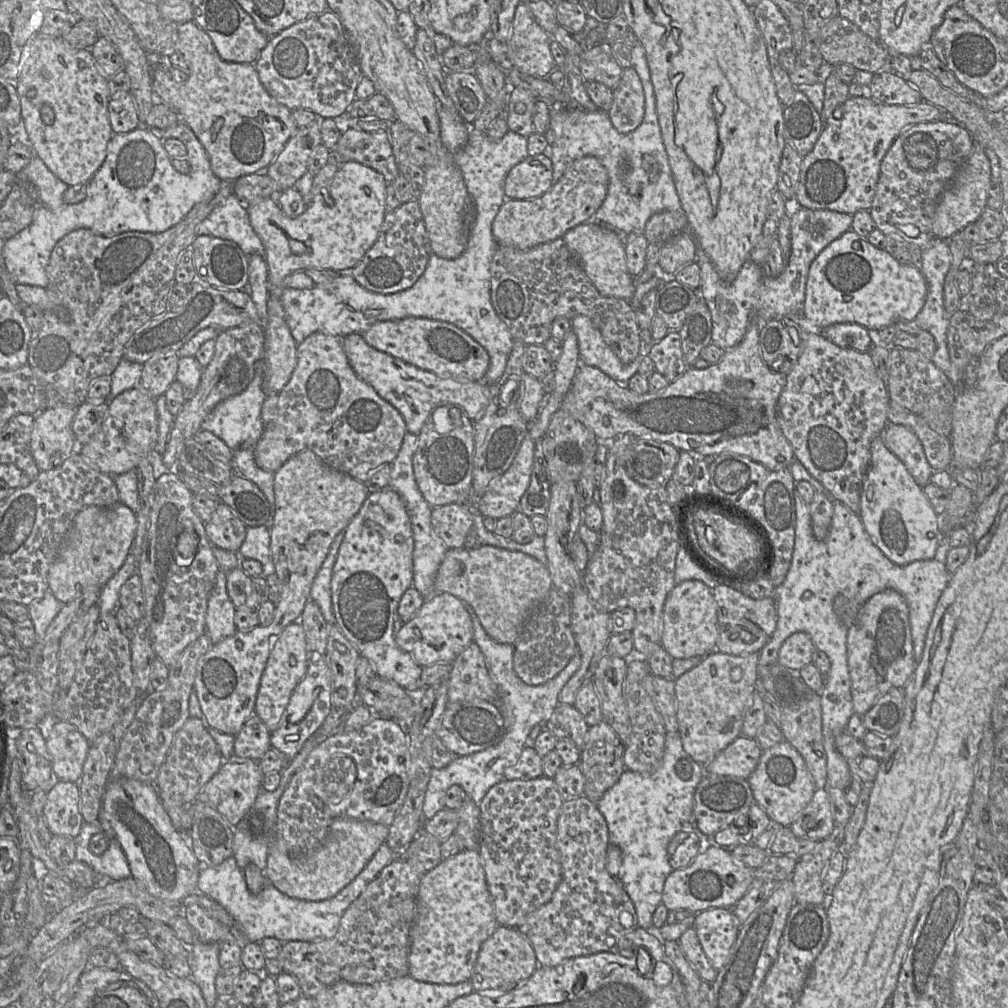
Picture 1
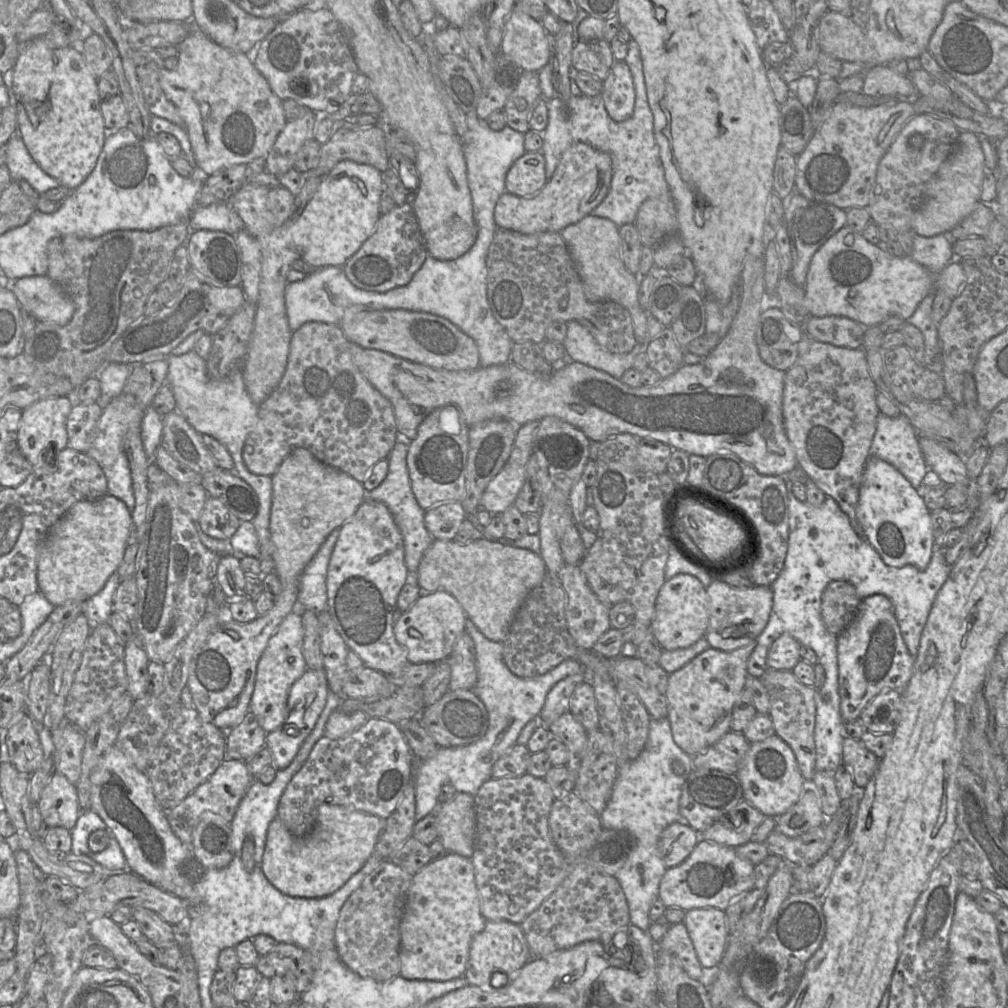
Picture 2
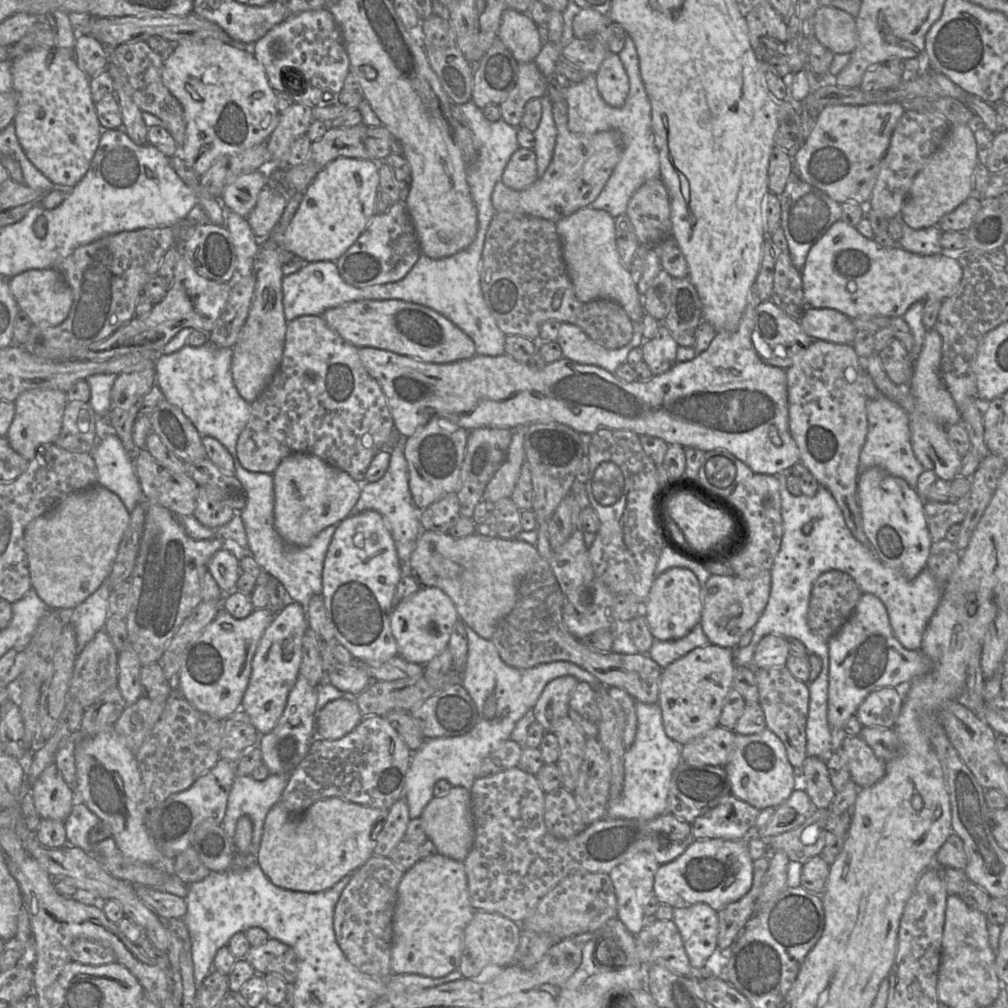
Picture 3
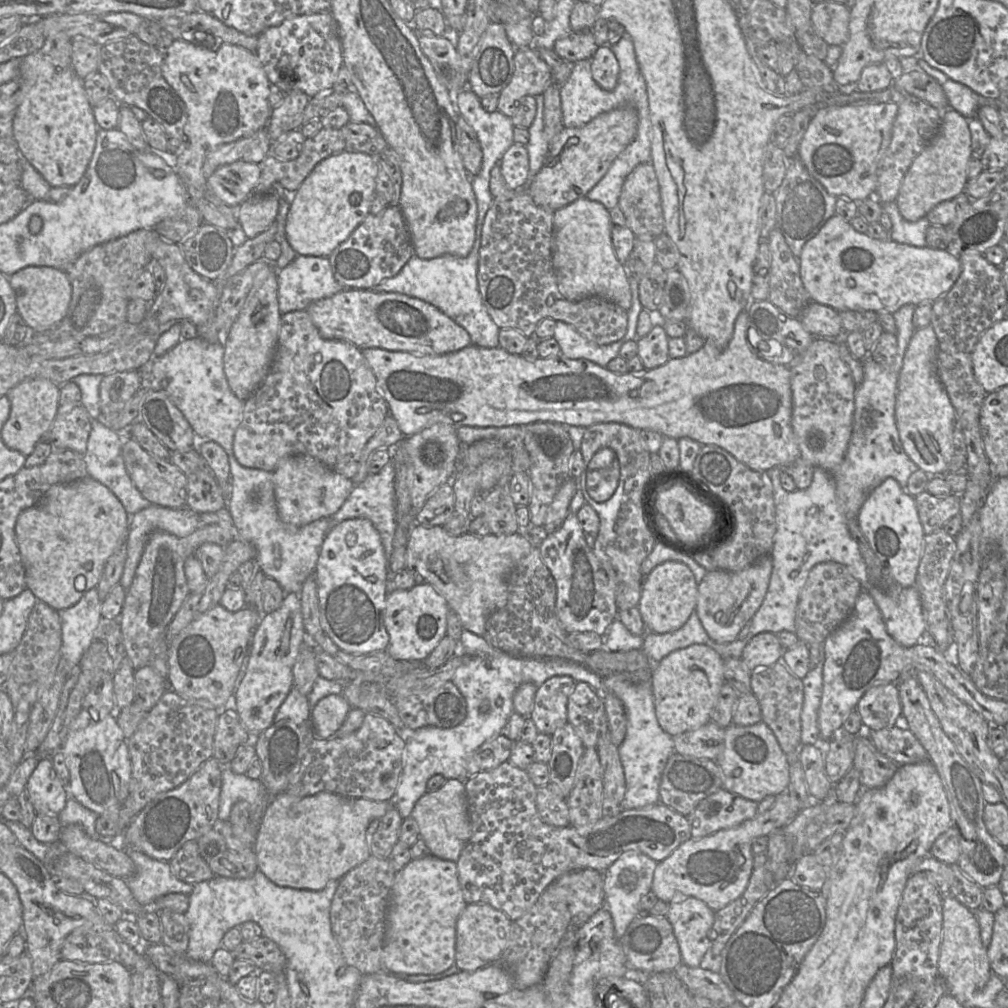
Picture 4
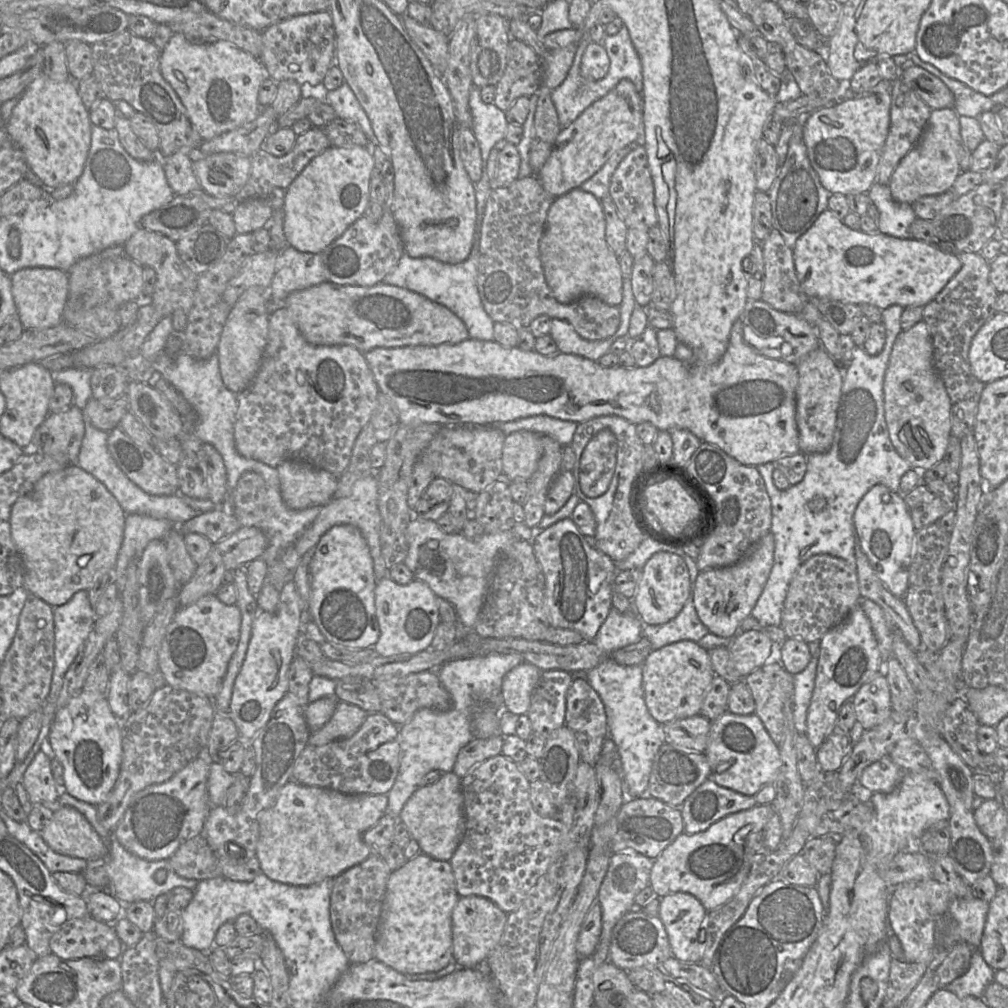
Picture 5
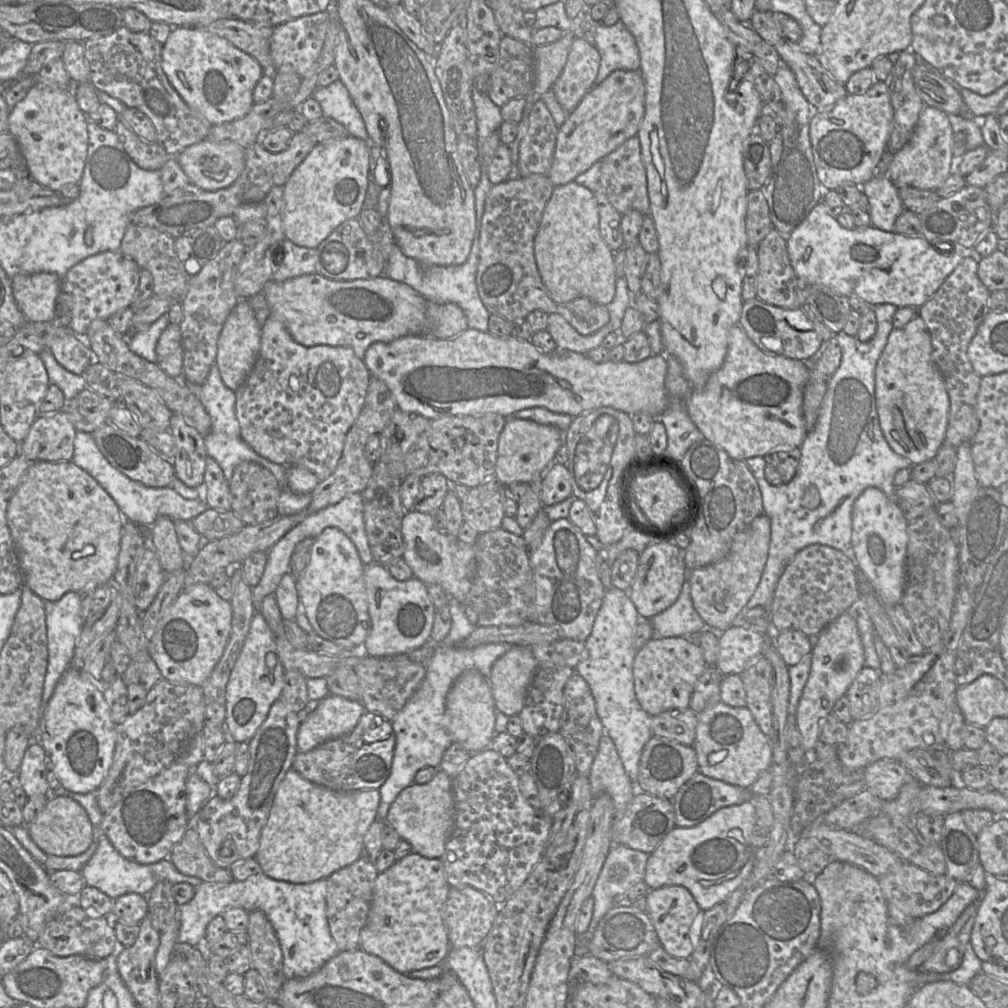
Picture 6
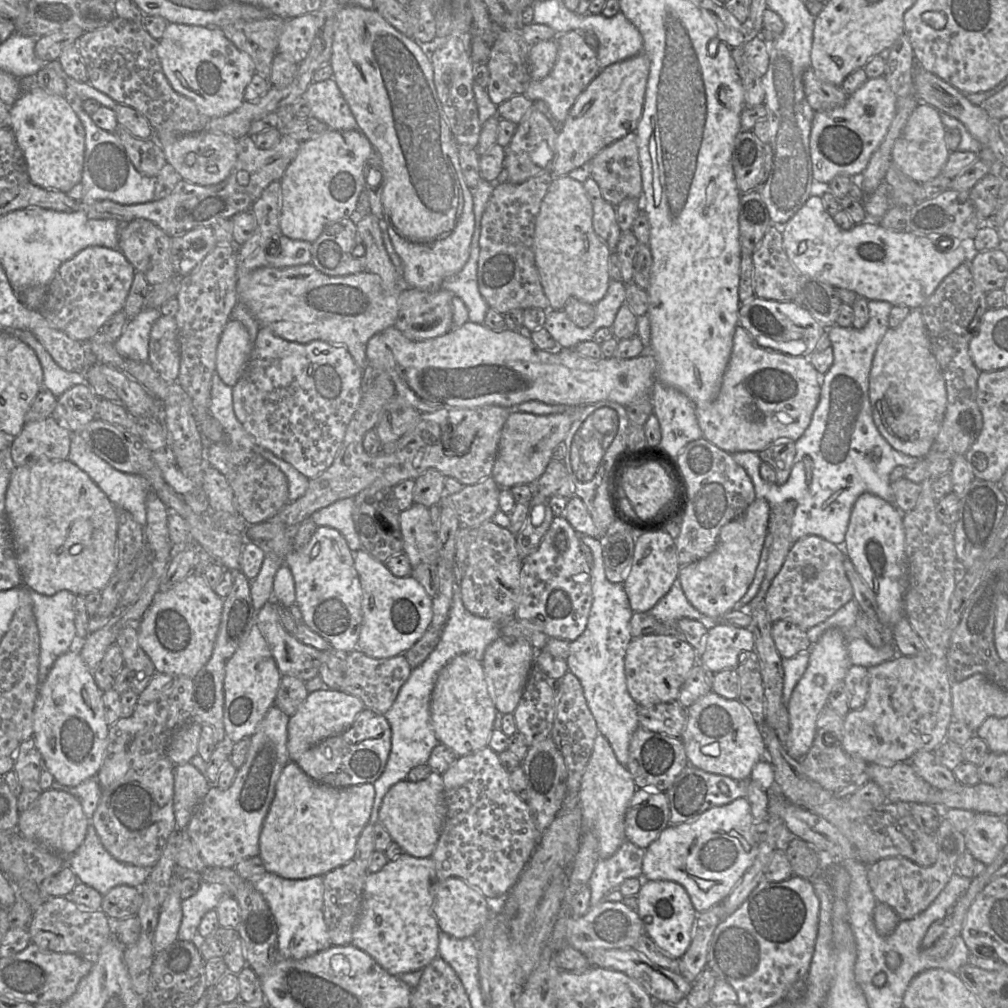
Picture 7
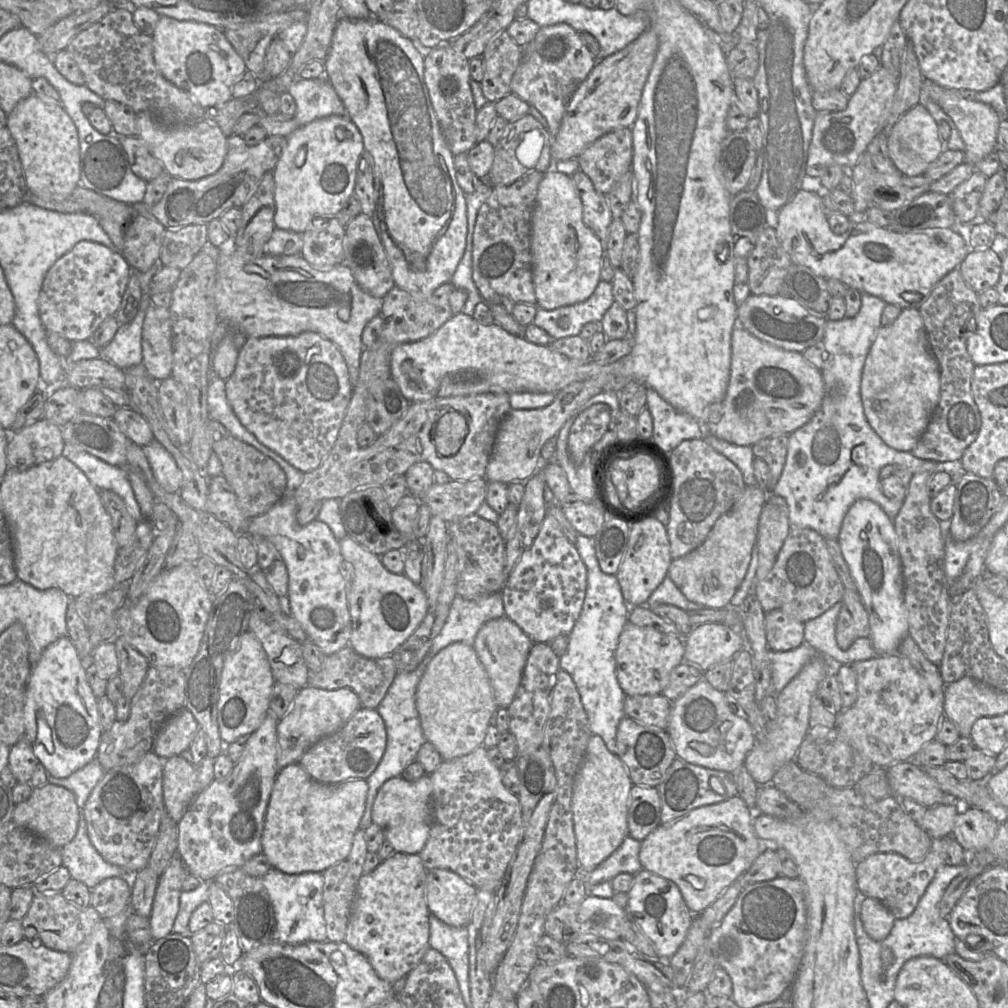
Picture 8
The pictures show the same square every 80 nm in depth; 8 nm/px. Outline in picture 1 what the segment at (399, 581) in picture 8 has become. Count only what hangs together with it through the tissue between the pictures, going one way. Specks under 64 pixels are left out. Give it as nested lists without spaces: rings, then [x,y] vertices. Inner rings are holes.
[[[438,592],[424,600],[415,616],[403,623],[395,641],[420,667],[451,663],[473,641],[473,624],[462,600]]]

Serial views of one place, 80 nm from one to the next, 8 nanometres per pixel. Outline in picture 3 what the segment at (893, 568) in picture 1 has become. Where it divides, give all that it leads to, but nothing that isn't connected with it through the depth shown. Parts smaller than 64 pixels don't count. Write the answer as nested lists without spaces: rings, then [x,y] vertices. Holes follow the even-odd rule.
[[[779,473],[774,475],[779,481],[783,536],[779,552],[776,555],[770,570],[770,596],[762,615],[753,628],[753,637],[750,644],[742,648],[733,648],[733,660],[735,666],[752,668],[752,658],[755,647],[766,635],[782,636],[786,639],[797,639],[806,647],[808,653],[815,654],[820,658],[822,663],[820,674],[814,681],[807,683],[810,700],[806,723],[806,749],[808,756],[819,758],[827,763],[837,749],[840,747],[842,749],[842,743],[847,736],[843,734],[842,731],[832,731],[827,720],[829,686],[828,641],[814,635],[807,624],[809,601],[814,582],[822,573],[829,570],[839,570],[849,574],[862,593],[873,594],[882,601],[887,610],[894,636],[901,645],[908,650],[920,649],[924,631],[940,601],[944,585],[934,578],[927,567],[925,567],[914,579],[907,580],[899,571],[884,565],[873,552],[854,538],[845,523],[841,509],[832,494],[825,487],[819,486],[816,495],[813,497],[808,497],[803,494],[794,496],[788,491],[786,486],[788,474],[789,473]]]

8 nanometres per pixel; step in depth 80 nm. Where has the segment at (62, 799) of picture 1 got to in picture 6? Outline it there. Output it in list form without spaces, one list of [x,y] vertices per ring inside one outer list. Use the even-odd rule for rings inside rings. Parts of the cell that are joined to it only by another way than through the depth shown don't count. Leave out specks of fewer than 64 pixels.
[[[35,742],[29,744],[23,756],[17,774],[28,798],[38,795],[51,796],[54,791],[50,789],[47,781],[45,756],[44,748]]]

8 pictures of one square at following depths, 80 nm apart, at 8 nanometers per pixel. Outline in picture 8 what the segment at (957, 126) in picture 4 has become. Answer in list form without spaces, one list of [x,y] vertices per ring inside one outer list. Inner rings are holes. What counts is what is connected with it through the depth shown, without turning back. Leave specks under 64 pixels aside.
[[[917,104],[893,126],[888,136],[888,150],[895,166],[907,176],[924,175],[928,167],[943,152],[938,125],[928,109]]]

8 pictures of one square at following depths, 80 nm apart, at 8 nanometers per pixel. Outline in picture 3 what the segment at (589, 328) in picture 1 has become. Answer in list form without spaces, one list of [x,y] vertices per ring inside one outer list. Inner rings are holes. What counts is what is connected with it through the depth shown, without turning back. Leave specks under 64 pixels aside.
[[[642,322],[633,323],[633,337],[624,347],[607,349],[591,340],[578,326],[561,323],[557,343],[562,348],[563,357],[583,365],[594,365],[608,372],[615,373],[616,369],[627,363],[629,352],[643,345]]]

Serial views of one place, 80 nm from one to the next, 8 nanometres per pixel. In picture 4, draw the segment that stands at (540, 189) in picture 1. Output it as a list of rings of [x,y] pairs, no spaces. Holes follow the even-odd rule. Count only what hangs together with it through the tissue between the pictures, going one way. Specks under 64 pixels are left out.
[[[525,145],[510,146],[500,161],[500,171],[511,190],[519,190],[529,183],[529,156]]]

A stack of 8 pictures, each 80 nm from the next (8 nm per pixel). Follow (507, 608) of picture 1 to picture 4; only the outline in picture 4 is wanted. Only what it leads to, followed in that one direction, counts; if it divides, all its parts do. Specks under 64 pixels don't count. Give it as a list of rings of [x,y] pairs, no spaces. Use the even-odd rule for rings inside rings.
[[[414,523],[408,534],[405,569],[413,573],[416,584],[430,584],[446,600],[449,608],[459,617],[463,629],[482,636],[490,614],[507,603],[509,573],[523,557],[530,553],[532,547],[531,543],[519,533],[484,536],[465,533],[451,536],[442,526],[428,527]]]

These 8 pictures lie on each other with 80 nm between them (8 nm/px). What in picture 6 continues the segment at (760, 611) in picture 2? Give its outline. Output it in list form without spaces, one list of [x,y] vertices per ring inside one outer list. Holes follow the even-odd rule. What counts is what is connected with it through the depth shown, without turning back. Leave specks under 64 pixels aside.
[[[763,513],[735,535],[731,548],[723,559],[690,571],[692,603],[706,625],[724,631],[746,606],[761,580],[768,558],[770,538],[770,519]]]

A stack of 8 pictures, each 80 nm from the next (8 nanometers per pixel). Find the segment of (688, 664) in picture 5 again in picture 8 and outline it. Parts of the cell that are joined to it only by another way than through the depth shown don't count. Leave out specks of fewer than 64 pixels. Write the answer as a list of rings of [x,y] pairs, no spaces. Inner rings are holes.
[[[627,621],[615,652],[616,676],[625,695],[658,695],[666,687],[671,671],[683,661],[683,637],[639,627]]]

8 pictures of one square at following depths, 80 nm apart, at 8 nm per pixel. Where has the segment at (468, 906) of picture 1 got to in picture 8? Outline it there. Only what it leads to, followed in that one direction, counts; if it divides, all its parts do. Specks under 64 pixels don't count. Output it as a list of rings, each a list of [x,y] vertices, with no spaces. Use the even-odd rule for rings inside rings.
[[[395,852],[391,857],[381,861],[372,872],[362,875],[357,883],[356,898],[344,941],[364,954],[376,974],[392,985],[413,970],[430,948],[431,912],[425,896],[427,871],[418,854]]]

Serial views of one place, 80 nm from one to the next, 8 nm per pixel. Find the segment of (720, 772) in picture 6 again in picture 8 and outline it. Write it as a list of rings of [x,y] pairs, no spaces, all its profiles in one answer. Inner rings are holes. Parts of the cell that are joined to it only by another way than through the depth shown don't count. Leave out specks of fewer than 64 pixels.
[[[703,678],[672,703],[666,731],[671,738],[677,757],[690,764],[728,773],[733,773],[744,765],[747,754],[755,745],[756,738],[748,721],[732,712],[728,705],[729,701],[733,700],[725,693],[714,689]]]

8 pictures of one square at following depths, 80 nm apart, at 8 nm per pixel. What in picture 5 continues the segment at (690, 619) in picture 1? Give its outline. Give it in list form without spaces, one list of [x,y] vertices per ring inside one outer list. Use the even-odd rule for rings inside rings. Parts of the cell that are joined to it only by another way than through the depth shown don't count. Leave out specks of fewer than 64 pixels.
[[[660,551],[653,554],[641,569],[641,579],[632,600],[640,620],[649,625],[660,625],[674,619],[692,594],[690,574],[682,557]]]

